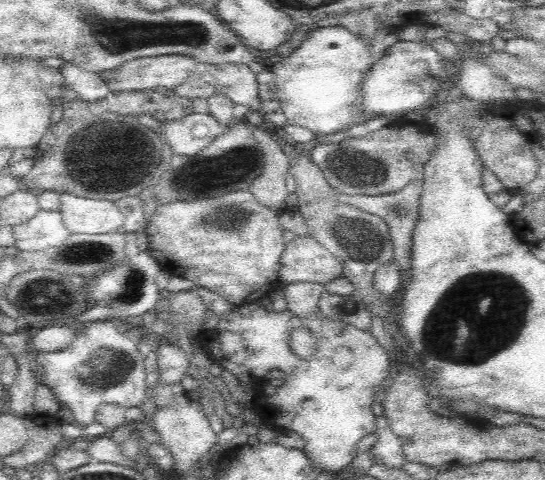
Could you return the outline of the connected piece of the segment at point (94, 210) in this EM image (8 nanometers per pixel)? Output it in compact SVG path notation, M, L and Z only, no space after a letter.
M62 193L59 197L62 221L71 233L104 234L122 226L122 214L109 198L84 198L70 193Z

